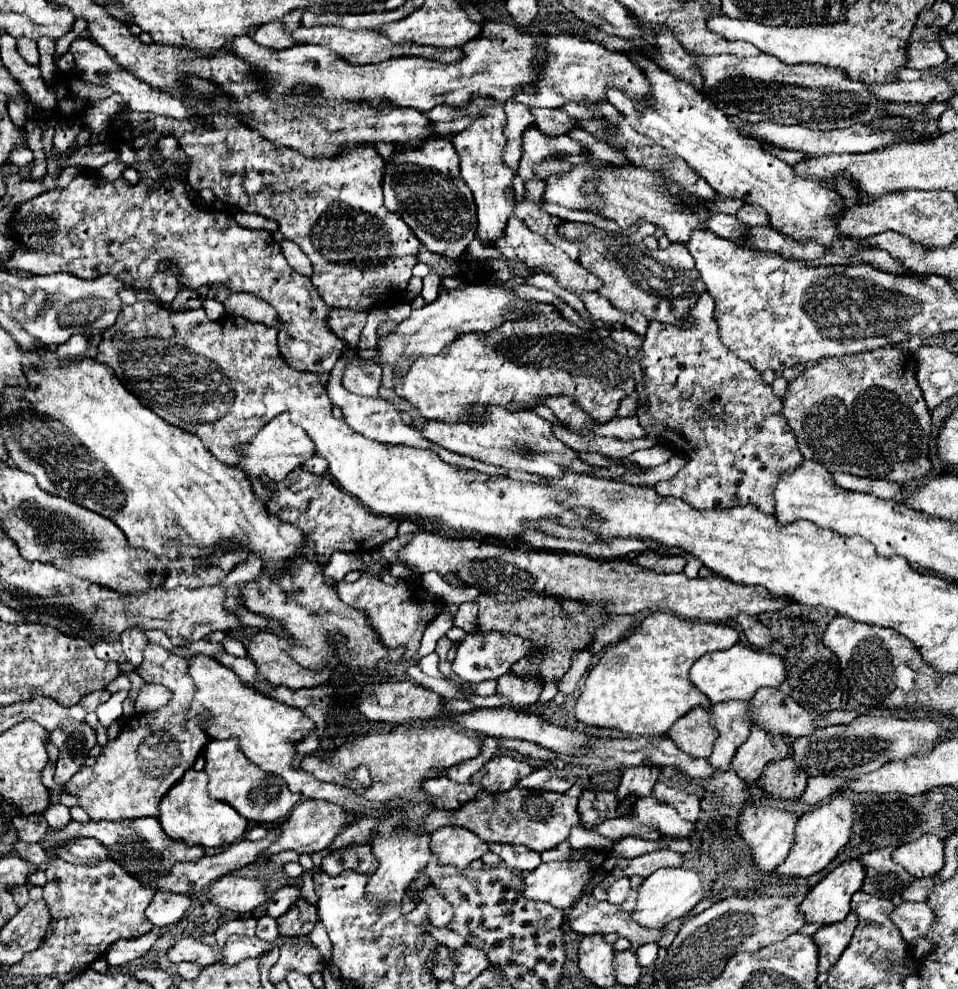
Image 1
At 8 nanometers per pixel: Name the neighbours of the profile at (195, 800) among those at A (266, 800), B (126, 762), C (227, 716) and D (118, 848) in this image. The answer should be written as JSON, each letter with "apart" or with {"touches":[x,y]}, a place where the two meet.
{"A":{"touches":[222,801]},"B":{"touches":[168,791]},"C":"apart","D":{"touches":[176,838]}}

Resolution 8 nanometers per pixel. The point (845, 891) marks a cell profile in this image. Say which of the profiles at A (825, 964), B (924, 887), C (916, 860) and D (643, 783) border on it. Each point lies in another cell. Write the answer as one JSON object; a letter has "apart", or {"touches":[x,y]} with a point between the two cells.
{"A":{"touches":[838,921]},"B":"apart","C":"apart","D":"apart"}

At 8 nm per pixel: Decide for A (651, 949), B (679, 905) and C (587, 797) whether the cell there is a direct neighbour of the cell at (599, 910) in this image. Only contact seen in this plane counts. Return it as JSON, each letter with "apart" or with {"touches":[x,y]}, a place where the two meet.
{"A":{"touches":[644,944]},"B":{"touches":[640,925]},"C":"apart"}

